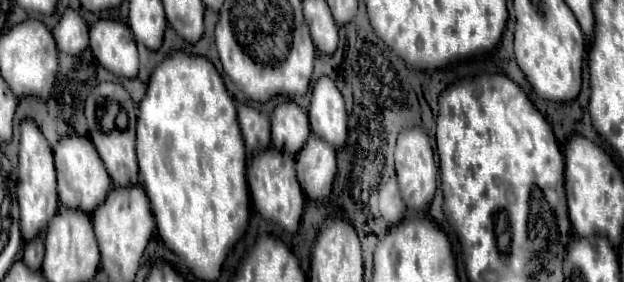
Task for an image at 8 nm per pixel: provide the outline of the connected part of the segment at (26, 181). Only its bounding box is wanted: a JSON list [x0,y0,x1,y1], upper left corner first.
[16,121,58,241]

